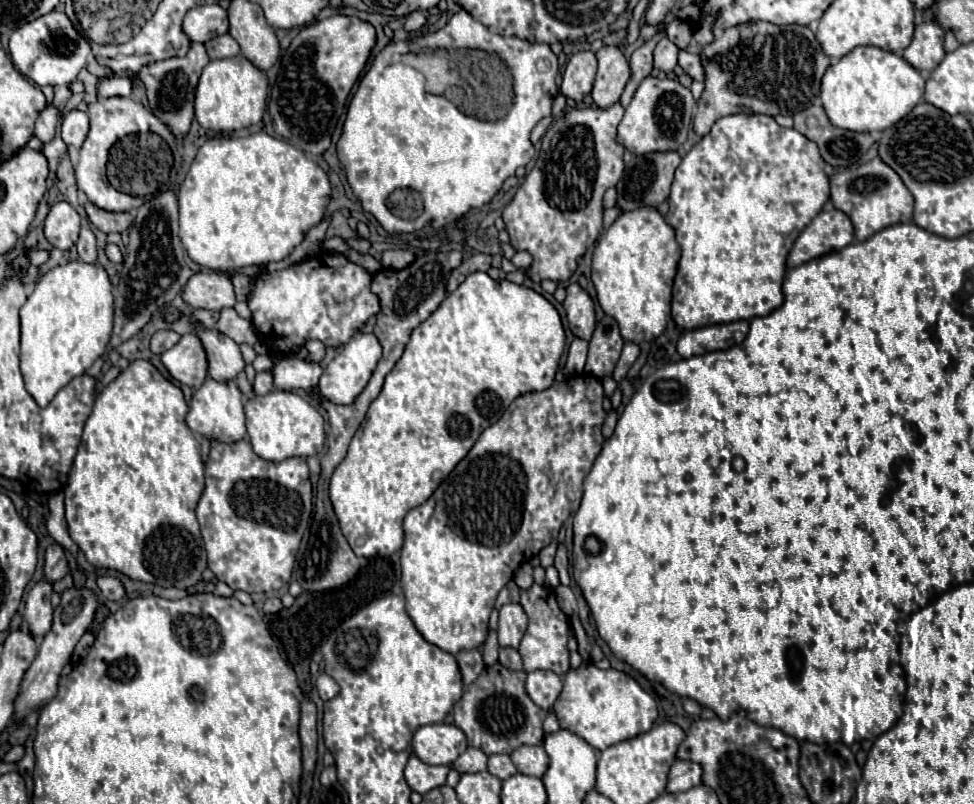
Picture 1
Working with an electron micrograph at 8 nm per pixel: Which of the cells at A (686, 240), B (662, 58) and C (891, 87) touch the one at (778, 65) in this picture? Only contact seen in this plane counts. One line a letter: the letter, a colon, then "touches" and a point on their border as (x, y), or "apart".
A: touches (736, 114)
B: apart
C: touches (821, 79)

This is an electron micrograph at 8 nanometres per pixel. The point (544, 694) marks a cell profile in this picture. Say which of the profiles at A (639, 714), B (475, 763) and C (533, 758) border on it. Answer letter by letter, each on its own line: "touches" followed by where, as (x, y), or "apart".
A: touches (560, 692)
B: apart
C: apart

